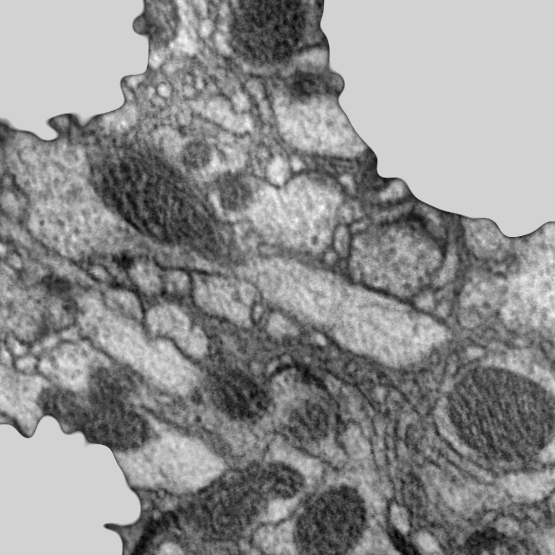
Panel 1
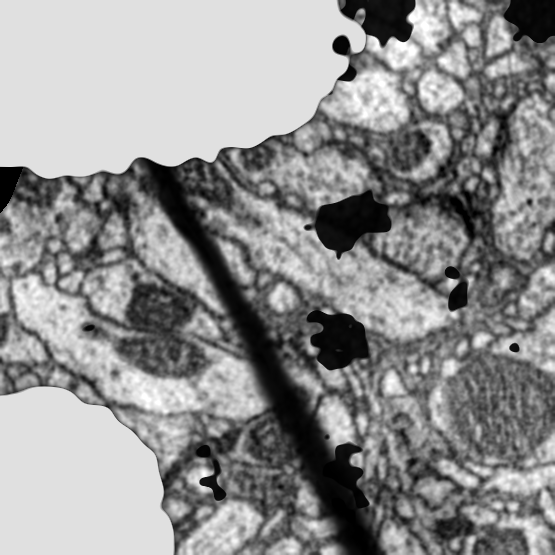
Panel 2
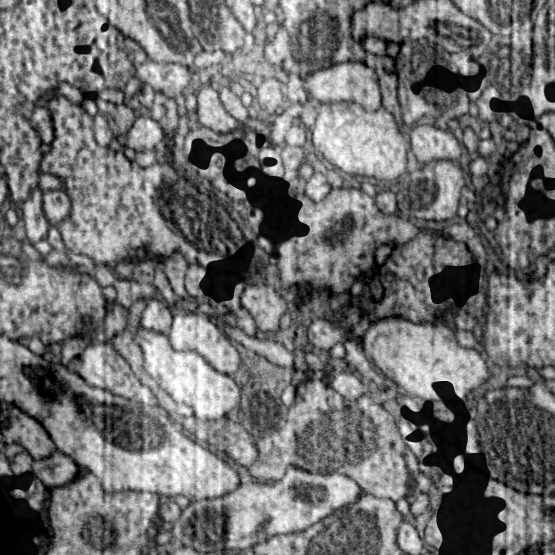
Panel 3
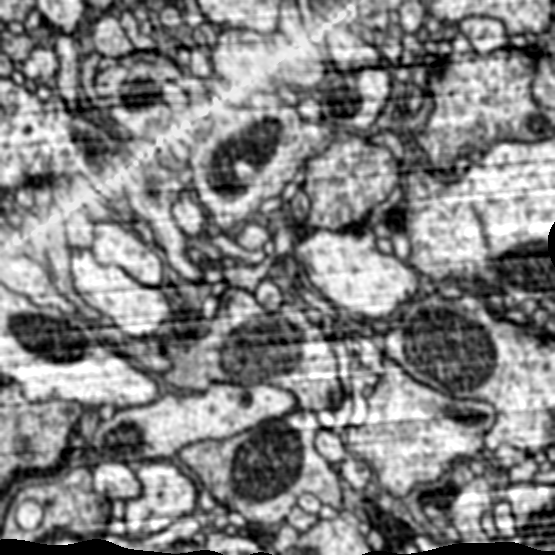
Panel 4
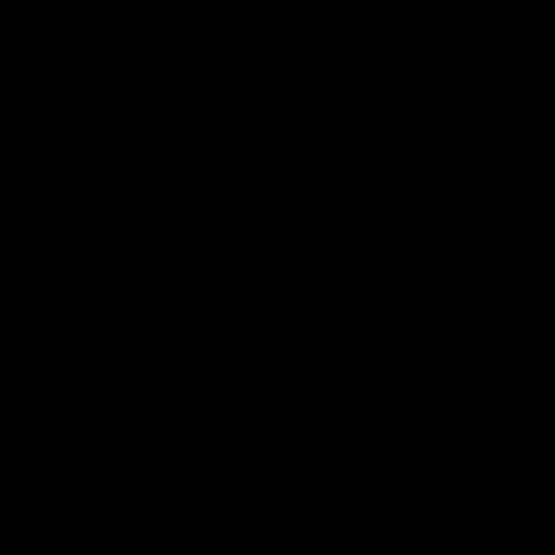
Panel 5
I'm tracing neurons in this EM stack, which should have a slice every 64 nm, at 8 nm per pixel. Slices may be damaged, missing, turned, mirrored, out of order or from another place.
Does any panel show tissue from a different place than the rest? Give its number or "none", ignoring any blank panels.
none

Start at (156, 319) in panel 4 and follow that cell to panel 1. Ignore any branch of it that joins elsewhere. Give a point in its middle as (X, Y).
(168, 370)

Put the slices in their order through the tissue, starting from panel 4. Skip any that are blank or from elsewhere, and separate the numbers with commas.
4, 3, 1, 2

